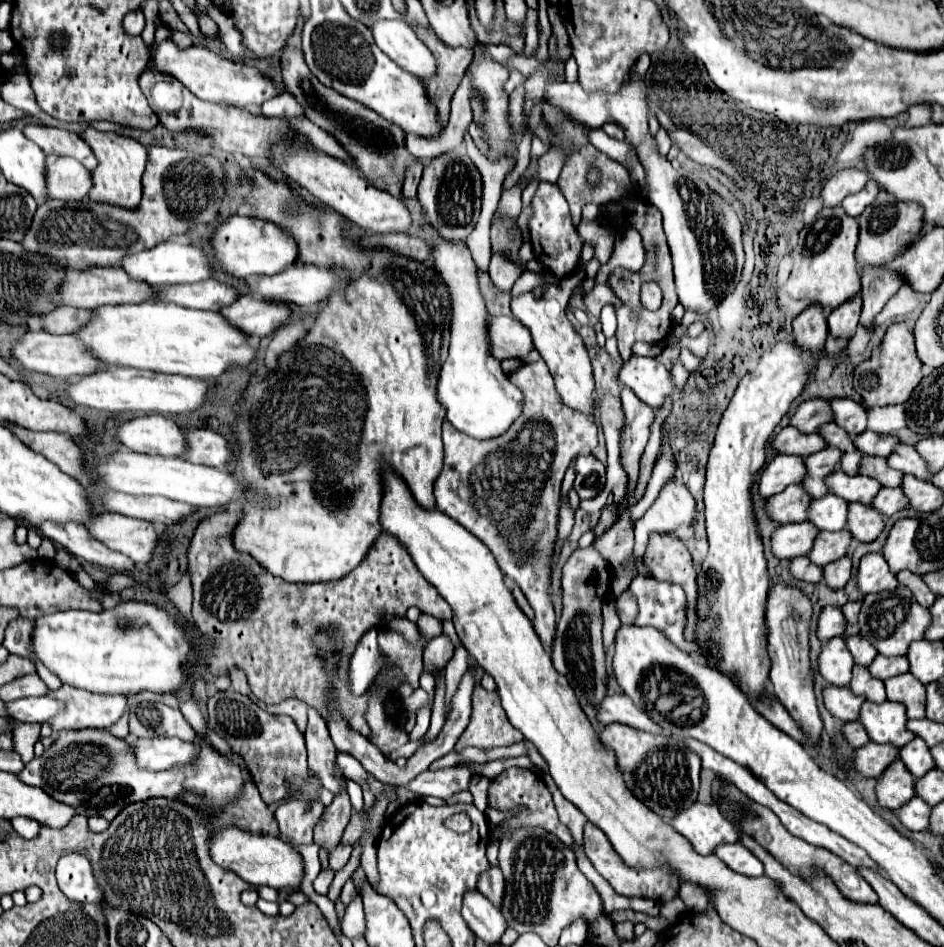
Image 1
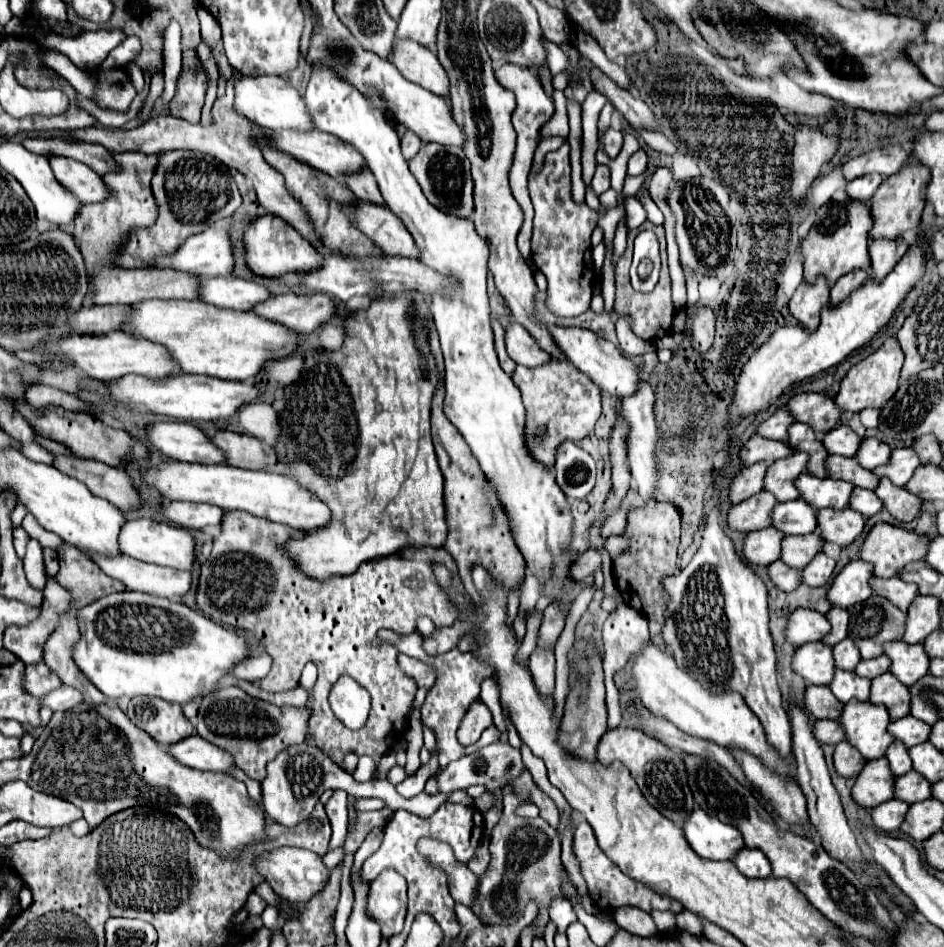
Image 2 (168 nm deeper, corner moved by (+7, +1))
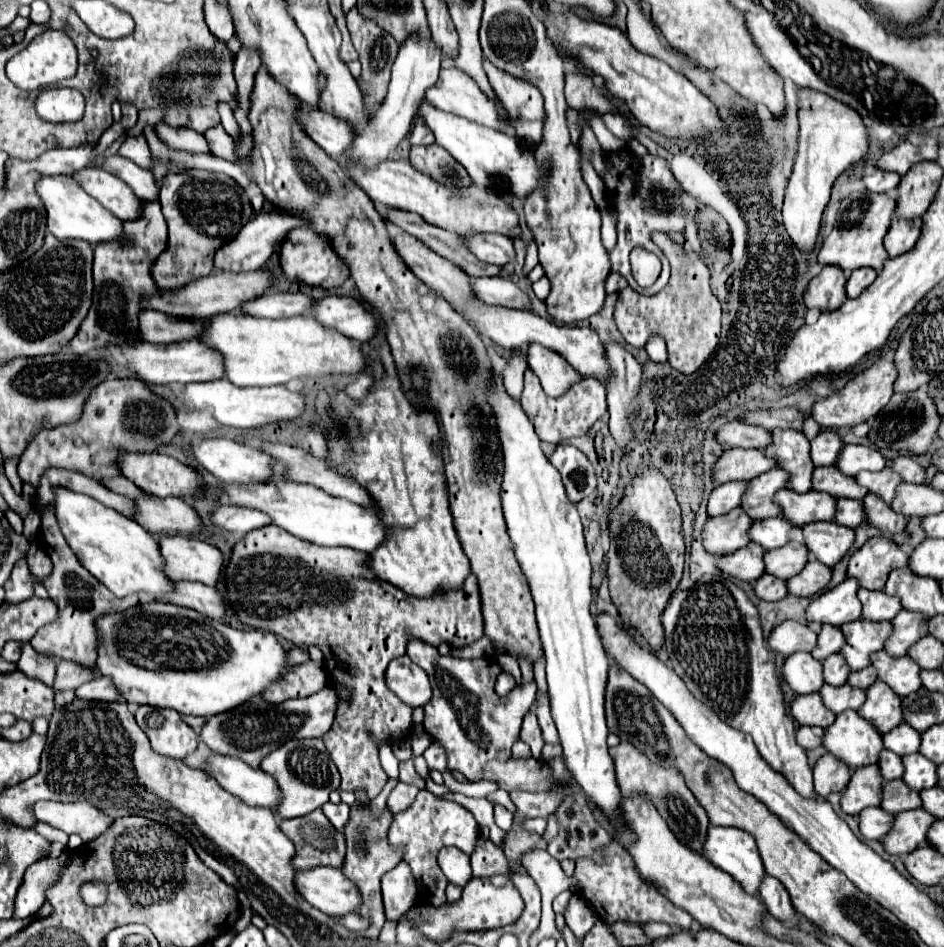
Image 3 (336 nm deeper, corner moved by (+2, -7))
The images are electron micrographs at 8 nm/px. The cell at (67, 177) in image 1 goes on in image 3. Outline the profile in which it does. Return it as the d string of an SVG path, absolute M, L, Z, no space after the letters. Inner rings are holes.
M88 166L74 172L72 178L116 218L132 220L140 216L138 210L142 208L142 200L138 200L134 192L114 174L98 166Z

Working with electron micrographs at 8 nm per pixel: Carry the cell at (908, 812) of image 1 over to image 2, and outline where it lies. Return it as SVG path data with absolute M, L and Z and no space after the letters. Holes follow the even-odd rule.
M893 798L893 800L887 800L881 806L873 808L871 810L871 820L873 820L875 828L891 832L891 830L897 830L901 826L907 810L909 810L909 804Z

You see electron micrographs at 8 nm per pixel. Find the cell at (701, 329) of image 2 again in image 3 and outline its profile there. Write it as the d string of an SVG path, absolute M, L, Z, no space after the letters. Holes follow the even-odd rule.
M654 232L652 240L658 242L660 250L670 260L672 266L670 282L664 290L660 290L654 296L642 296L630 286L624 288L614 308L614 322L622 338L634 348L644 348L648 338L654 334L662 336L666 340L670 354L668 362L674 364L674 370L682 374L692 374L710 358L710 354L718 346L722 328L720 302L710 292L708 268L702 260L690 262L688 256L682 252L682 248L674 244L664 232Z

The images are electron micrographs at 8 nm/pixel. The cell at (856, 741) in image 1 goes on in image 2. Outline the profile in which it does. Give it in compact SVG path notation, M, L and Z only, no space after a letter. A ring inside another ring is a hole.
M817 720L811 726L811 732L819 744L837 744L845 738L845 734L841 734L841 726L837 726L837 720Z

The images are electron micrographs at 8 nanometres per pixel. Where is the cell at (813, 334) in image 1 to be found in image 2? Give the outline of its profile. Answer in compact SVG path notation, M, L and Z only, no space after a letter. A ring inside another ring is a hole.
M819 276L813 284L803 282L791 302L789 302L789 312L797 322L801 322L807 330L815 330L819 326L819 312L823 306L829 304L829 284L823 276Z

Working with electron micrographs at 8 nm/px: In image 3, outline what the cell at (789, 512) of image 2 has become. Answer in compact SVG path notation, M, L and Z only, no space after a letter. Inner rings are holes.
M778 516L778 518L770 518L770 520L766 518L762 522L754 522L754 526L750 528L750 538L752 542L764 546L766 550L772 550L790 542L790 532L792 532L790 522Z

